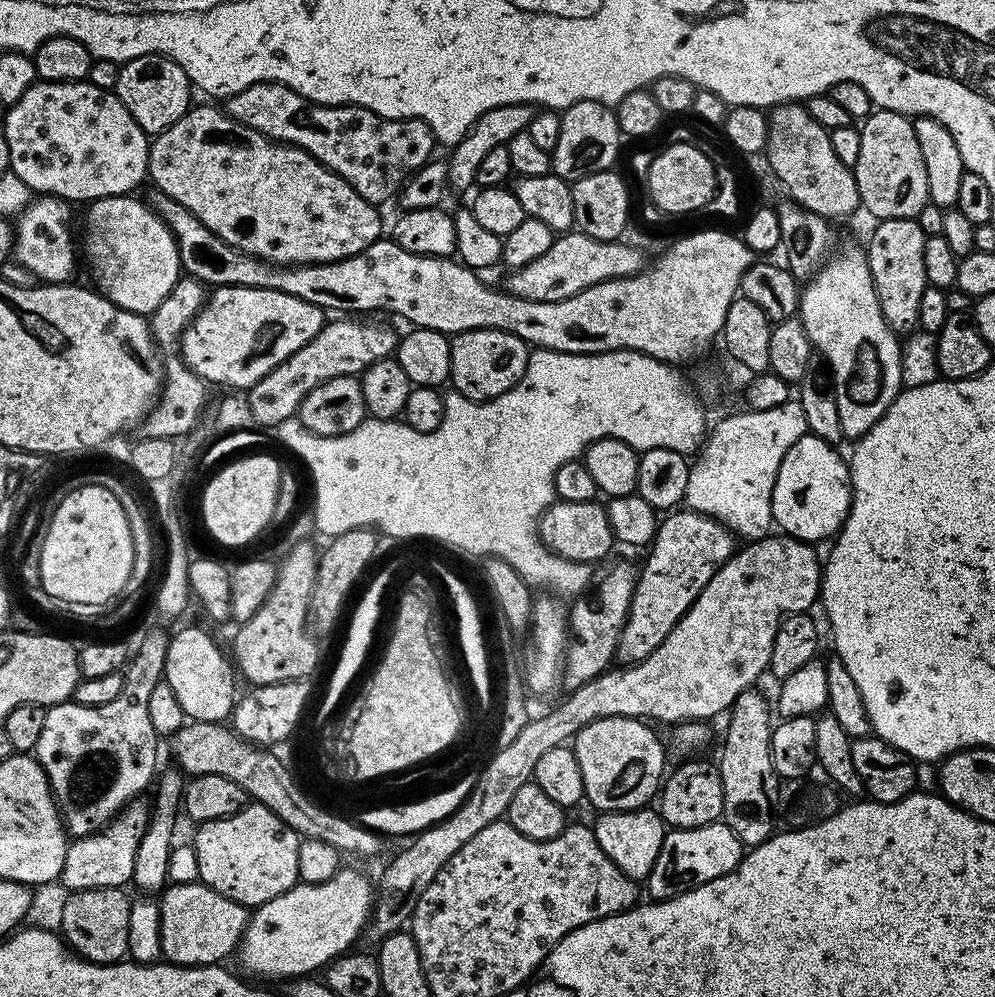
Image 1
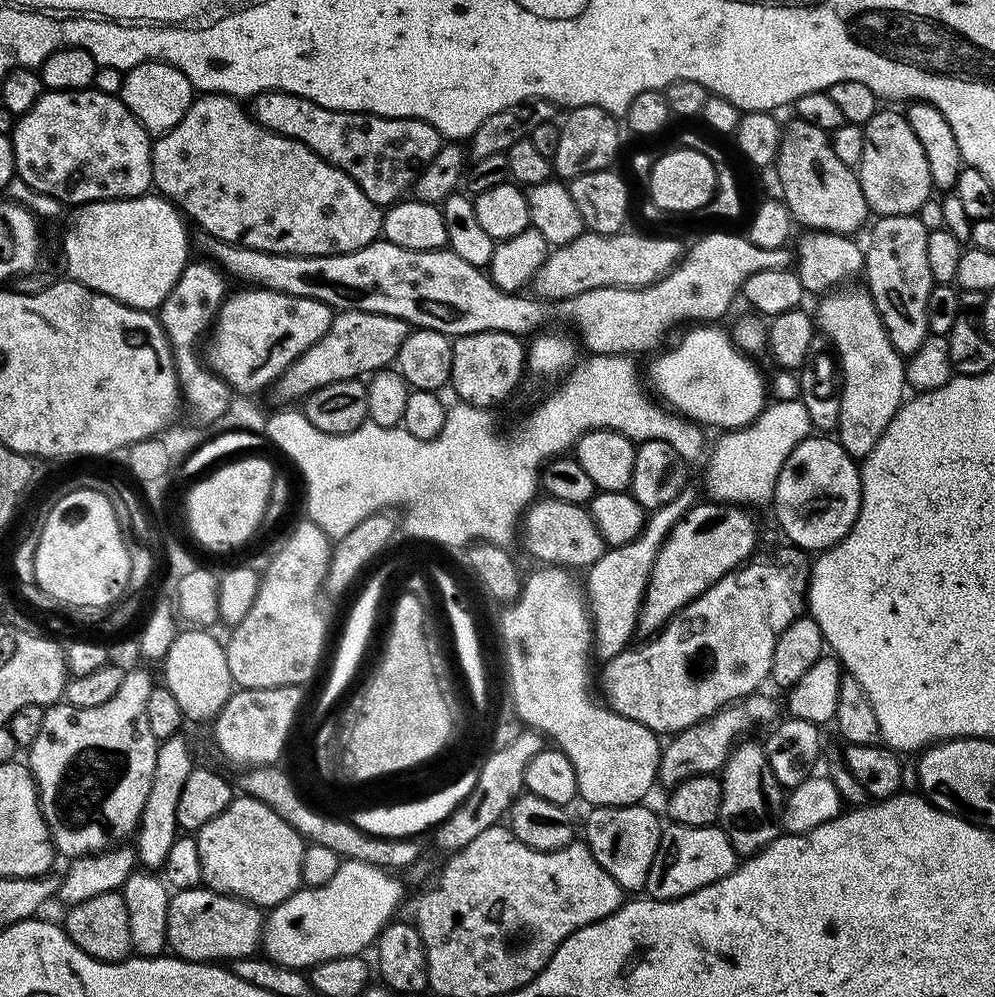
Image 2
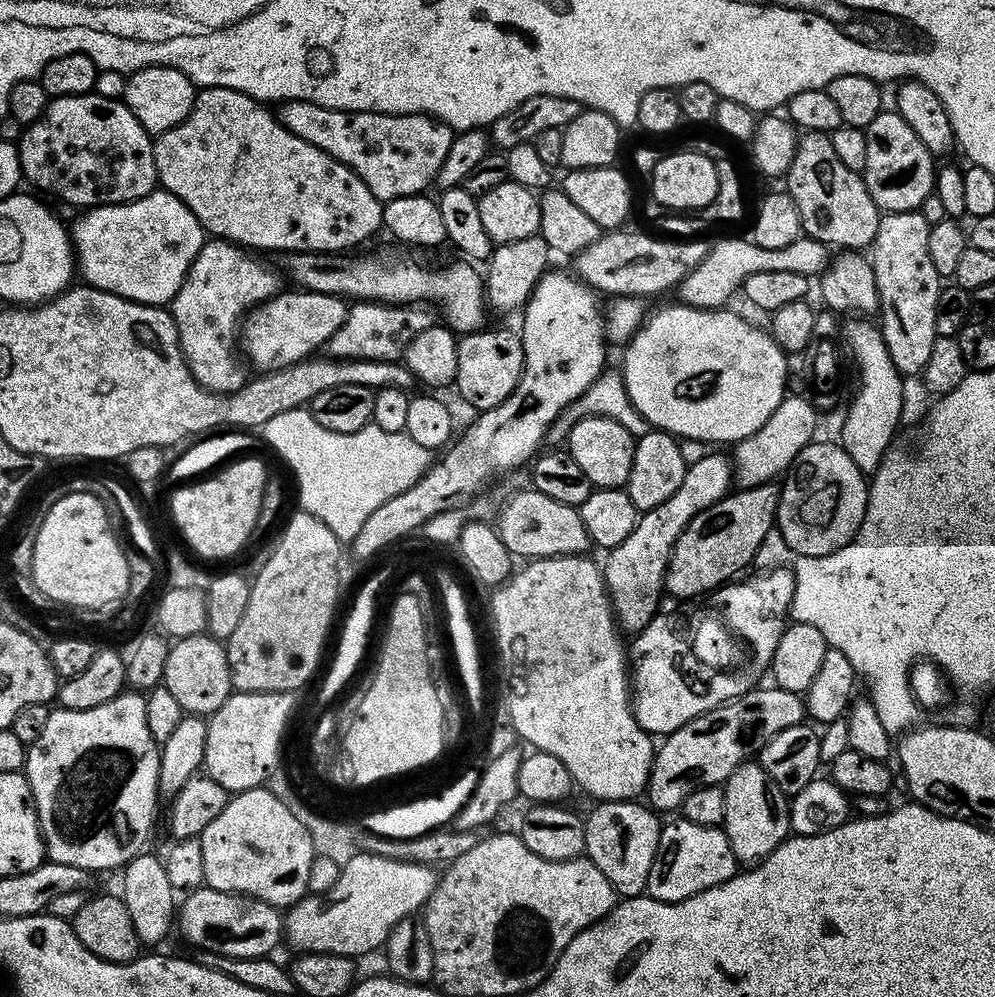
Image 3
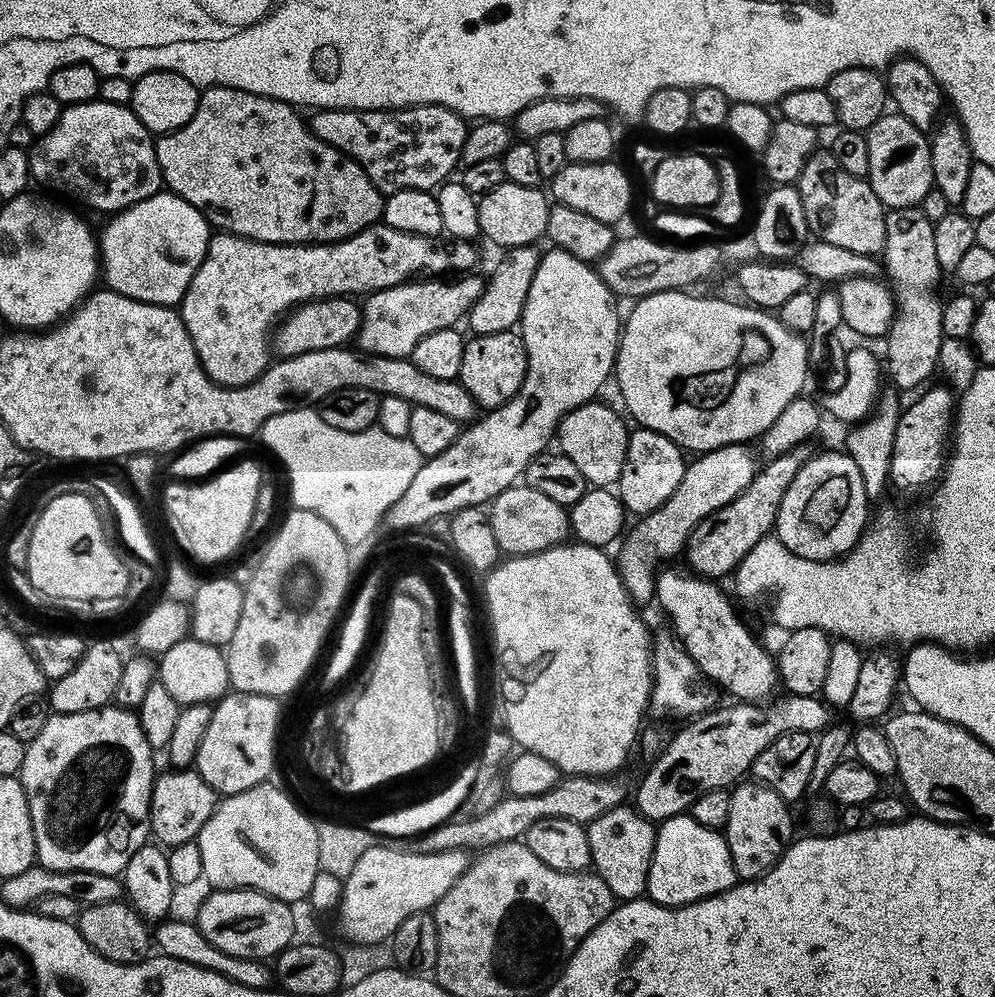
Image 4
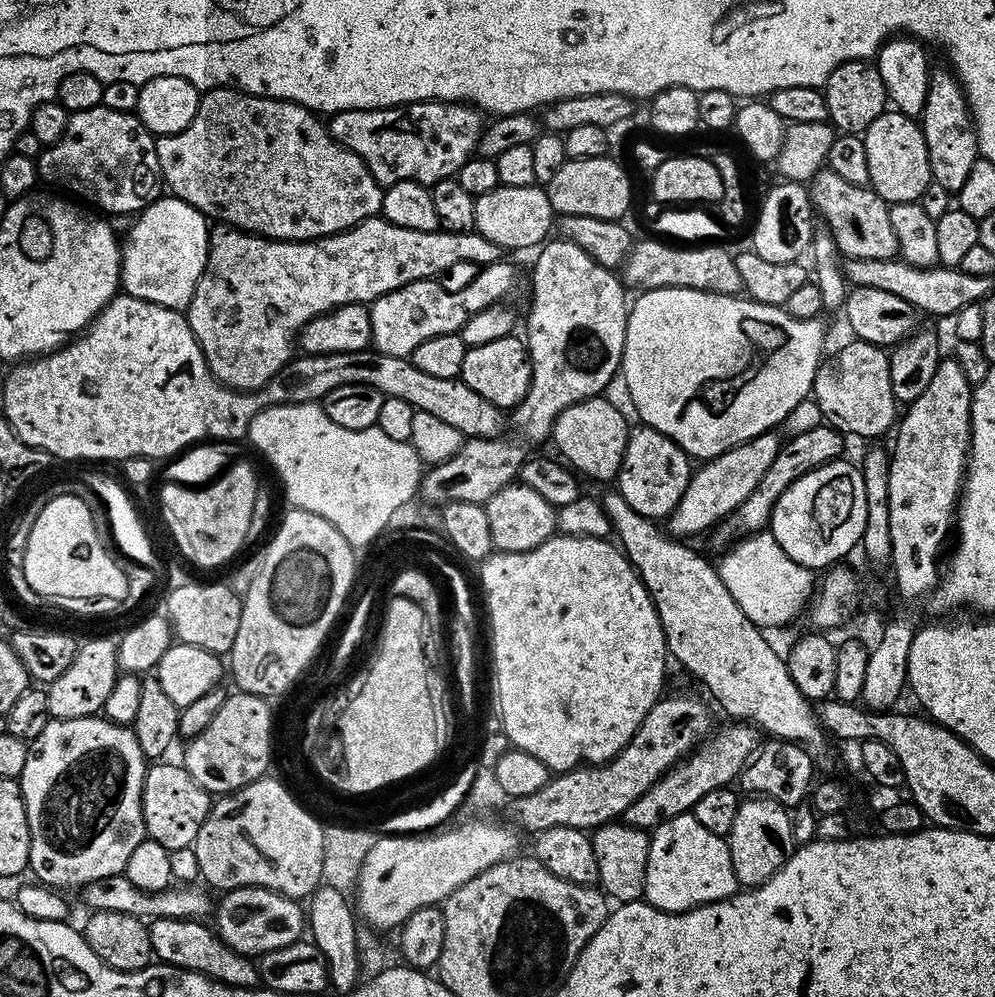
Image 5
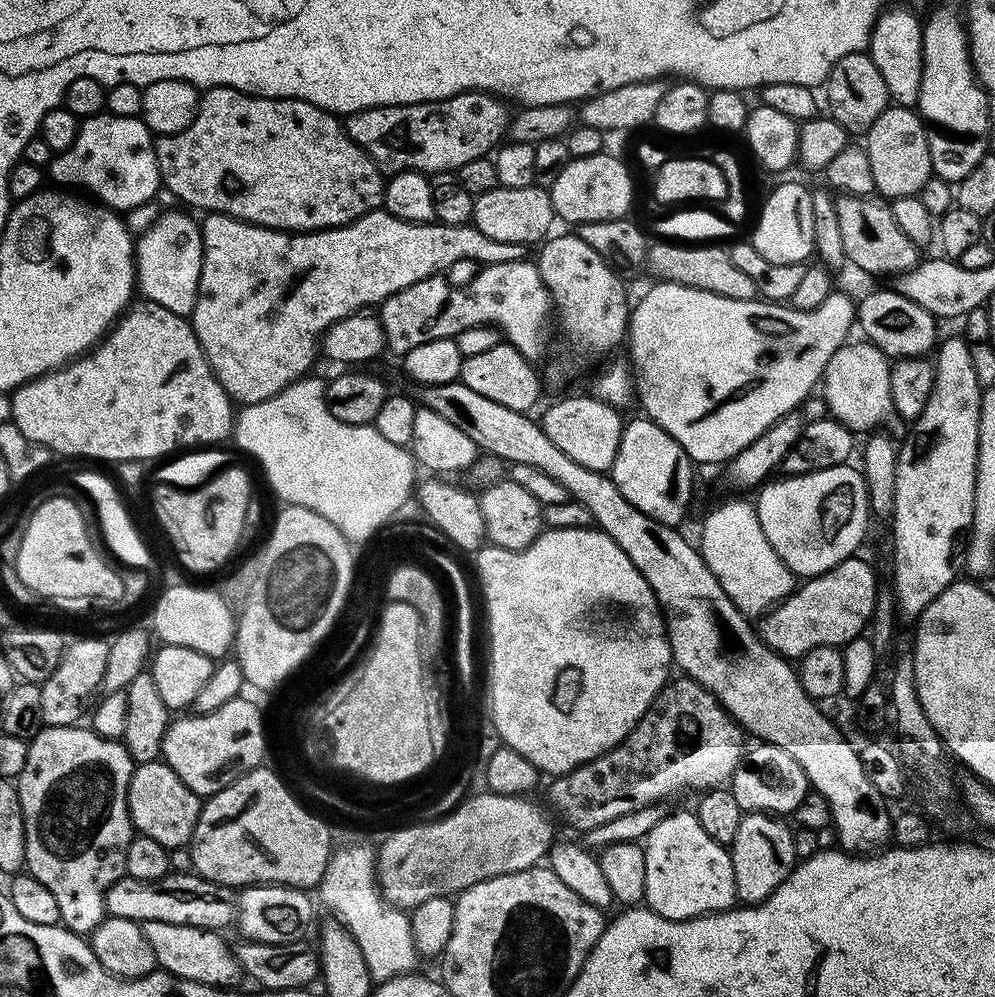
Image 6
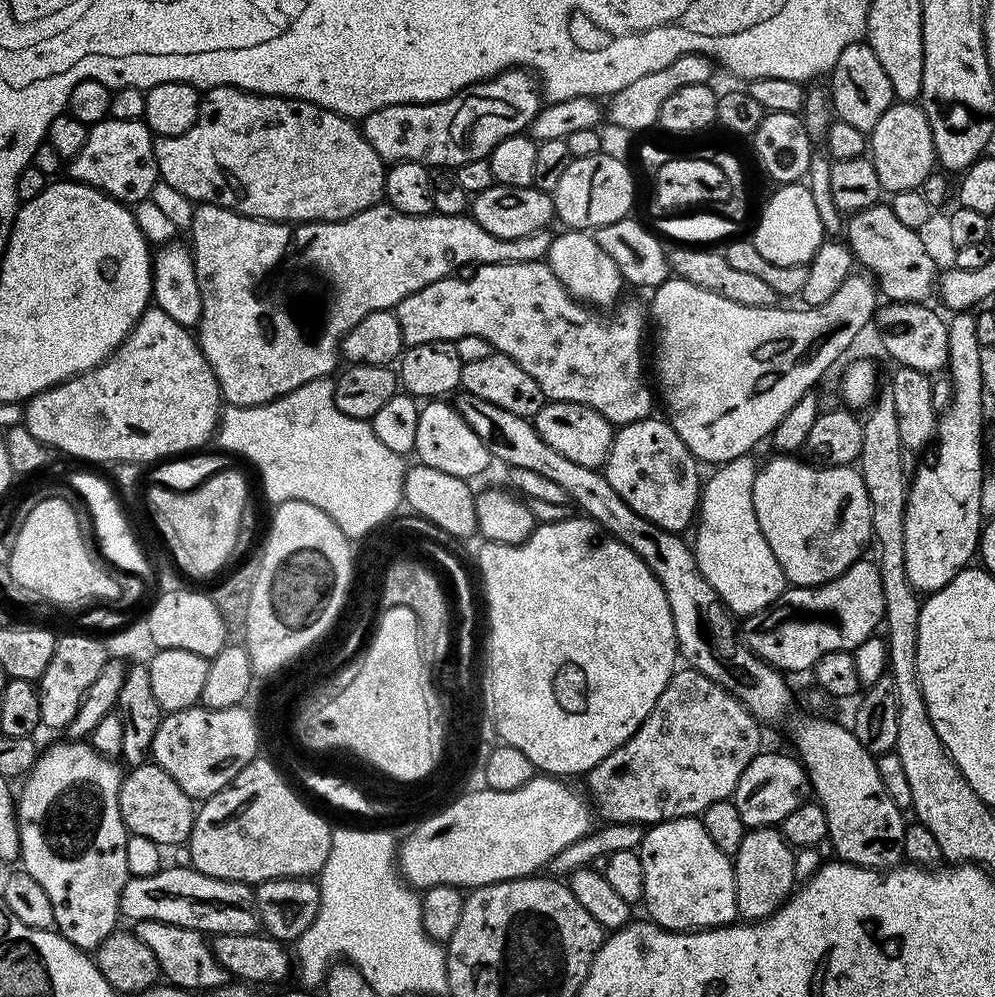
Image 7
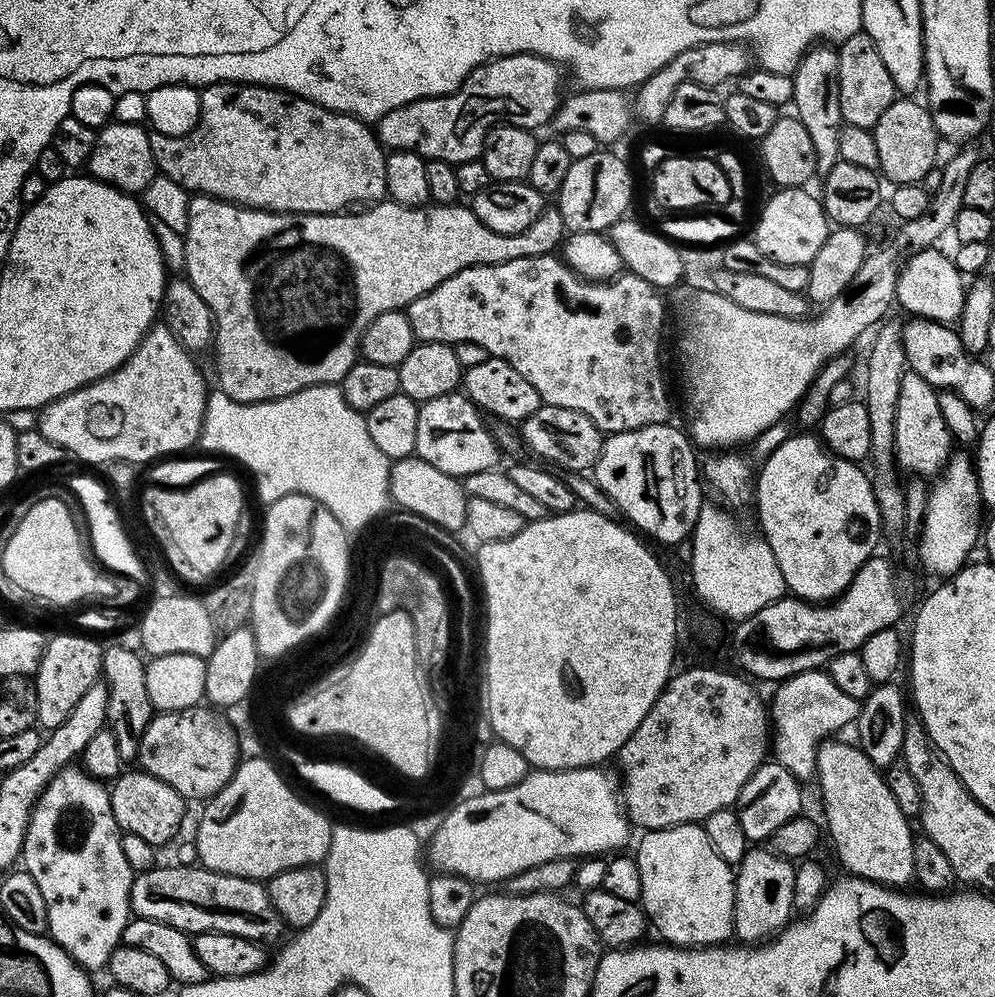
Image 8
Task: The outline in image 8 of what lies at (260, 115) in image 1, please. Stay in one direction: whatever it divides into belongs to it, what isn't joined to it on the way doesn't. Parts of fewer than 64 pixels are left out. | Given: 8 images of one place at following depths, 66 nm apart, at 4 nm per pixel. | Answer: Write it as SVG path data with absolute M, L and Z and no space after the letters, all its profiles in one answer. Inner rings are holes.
M533 52L497 56L487 64L478 66L460 85L459 89L449 96L431 96L425 100L415 100L406 106L390 110L381 120L375 121L374 131L377 140L385 149L393 152L417 152L425 161L441 160L450 165L479 160L484 155L484 139L491 128L497 124L509 124L519 128L540 130L540 127L551 121L558 110L562 99L560 92L561 65L547 60Z

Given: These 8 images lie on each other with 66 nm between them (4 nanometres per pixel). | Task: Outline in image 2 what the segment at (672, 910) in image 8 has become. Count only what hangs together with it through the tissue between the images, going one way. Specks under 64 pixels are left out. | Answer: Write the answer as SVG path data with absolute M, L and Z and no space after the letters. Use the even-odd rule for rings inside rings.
M673 823L660 834L658 854L654 854L654 866L650 866L647 895L654 900L680 900L686 894L710 886L735 870L738 854L730 838L719 826L699 828Z

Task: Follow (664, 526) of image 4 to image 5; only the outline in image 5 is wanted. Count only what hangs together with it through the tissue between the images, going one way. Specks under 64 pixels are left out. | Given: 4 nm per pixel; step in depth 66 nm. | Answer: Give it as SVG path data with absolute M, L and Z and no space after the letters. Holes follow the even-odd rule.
M777 431L764 432L746 443L724 451L714 459L705 461L693 471L678 506L666 518L666 530L677 539L689 538L704 530L709 531L750 496L754 487L774 462L782 443Z

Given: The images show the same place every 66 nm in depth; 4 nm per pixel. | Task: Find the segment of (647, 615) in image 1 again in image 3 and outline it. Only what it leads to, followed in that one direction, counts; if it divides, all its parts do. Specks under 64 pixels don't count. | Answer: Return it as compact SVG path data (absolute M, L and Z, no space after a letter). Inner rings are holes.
M771 482L753 488L740 488L702 510L682 530L673 546L665 570L663 591L668 596L688 600L703 592L715 593L716 589L737 579L743 573L740 571L759 554L764 539L766 544L773 535L779 504L780 484Z

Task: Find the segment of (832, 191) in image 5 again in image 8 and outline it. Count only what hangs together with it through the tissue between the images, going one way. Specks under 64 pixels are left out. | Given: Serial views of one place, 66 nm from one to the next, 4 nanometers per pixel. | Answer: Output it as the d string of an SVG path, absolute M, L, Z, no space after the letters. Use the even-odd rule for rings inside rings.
M936 246L921 248L907 257L906 266L901 267L896 283L895 303L901 304L909 312L909 317L951 325L959 321L962 314L966 277L960 273L951 255L938 249Z

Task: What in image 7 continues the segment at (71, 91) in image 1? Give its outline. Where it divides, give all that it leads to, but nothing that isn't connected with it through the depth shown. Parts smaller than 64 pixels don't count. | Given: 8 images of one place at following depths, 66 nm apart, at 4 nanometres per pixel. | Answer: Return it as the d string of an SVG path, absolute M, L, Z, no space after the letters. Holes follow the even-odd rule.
M106 119L91 125L86 146L78 150L74 159L67 161L66 172L78 184L85 184L113 196L121 204L136 206L139 200L147 201L158 181L154 158L154 133L143 119Z

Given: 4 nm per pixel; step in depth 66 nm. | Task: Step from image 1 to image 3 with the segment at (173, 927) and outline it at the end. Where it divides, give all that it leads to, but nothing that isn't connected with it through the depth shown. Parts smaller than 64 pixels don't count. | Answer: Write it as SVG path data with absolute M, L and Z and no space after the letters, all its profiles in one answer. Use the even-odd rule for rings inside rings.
M207 886L189 891L178 908L178 932L196 948L205 948L216 956L258 958L268 956L284 936L284 916L281 909L238 892L219 892Z

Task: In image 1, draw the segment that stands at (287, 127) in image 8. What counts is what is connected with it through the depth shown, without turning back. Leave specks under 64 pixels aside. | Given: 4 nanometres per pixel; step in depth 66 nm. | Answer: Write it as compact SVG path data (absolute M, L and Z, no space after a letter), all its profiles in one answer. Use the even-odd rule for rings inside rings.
M197 103L195 106L189 107L187 114L178 118L178 122L174 122L174 126L170 126L165 132L155 133L154 139L149 143L148 176L156 183L153 184L155 191L174 198L174 202L182 202L182 206L186 206L186 210L190 210L190 214L194 214L194 218L198 218L198 222L202 222L202 226L210 226L210 230L214 230L214 234L218 234L218 238L230 242L230 246L271 264L283 266L329 264L335 260L350 258L354 254L366 250L366 246L370 246L375 240L381 239L381 209L377 205L366 202L366 198L362 198L362 194L358 194L358 190L354 190L354 186L350 186L350 182L346 182L338 174L331 172L324 164L318 163L306 150L296 148L292 144L280 144L277 140L266 138L262 134L258 134L258 130L254 130L229 116L223 107L215 108L212 105L215 103L204 103L208 104L198 105L199 103Z

